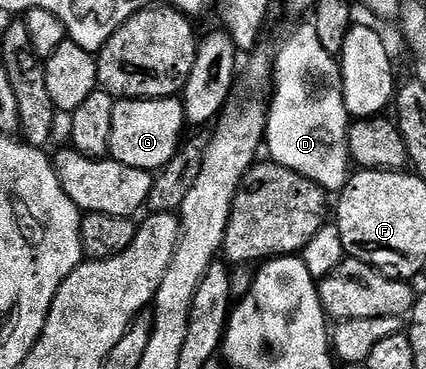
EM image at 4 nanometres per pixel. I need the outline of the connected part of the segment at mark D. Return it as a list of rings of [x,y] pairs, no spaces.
[[[305,22],[282,42],[277,60],[275,56],[271,64],[272,84],[273,101],[268,101],[265,117],[264,143],[267,152],[269,148],[268,159],[307,177],[317,174],[313,172],[344,177],[351,168],[351,117],[343,102],[341,66],[338,57],[323,50],[312,23]]]

